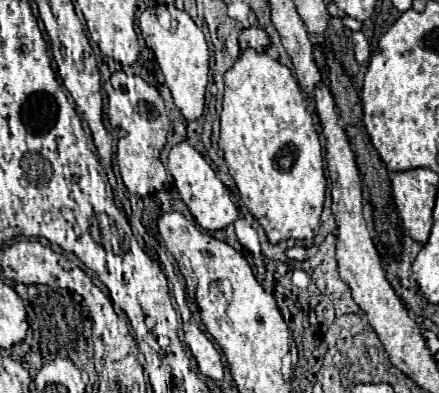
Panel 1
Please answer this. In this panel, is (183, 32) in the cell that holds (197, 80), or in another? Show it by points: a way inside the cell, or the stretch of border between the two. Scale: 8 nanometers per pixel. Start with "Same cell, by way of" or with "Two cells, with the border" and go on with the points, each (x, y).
Same cell, by way of (186, 69)

